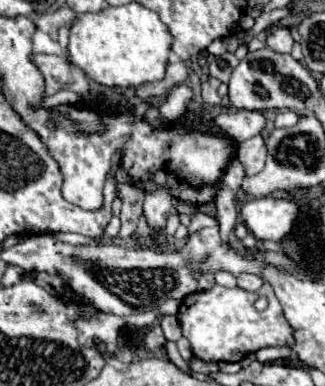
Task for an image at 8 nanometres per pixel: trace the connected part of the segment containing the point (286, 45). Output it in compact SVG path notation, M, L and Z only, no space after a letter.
M275 29L269 37L267 37L267 47L277 51L277 53L291 53L293 47L293 37L289 33L289 29Z

